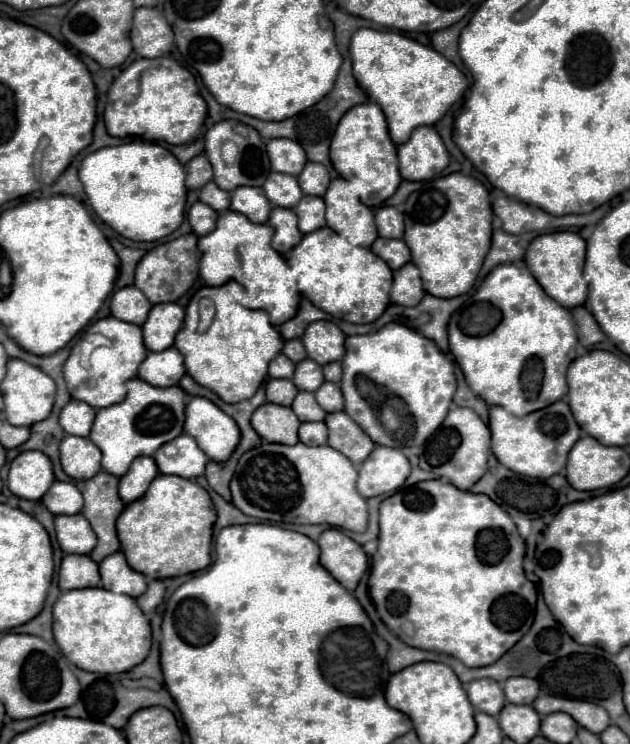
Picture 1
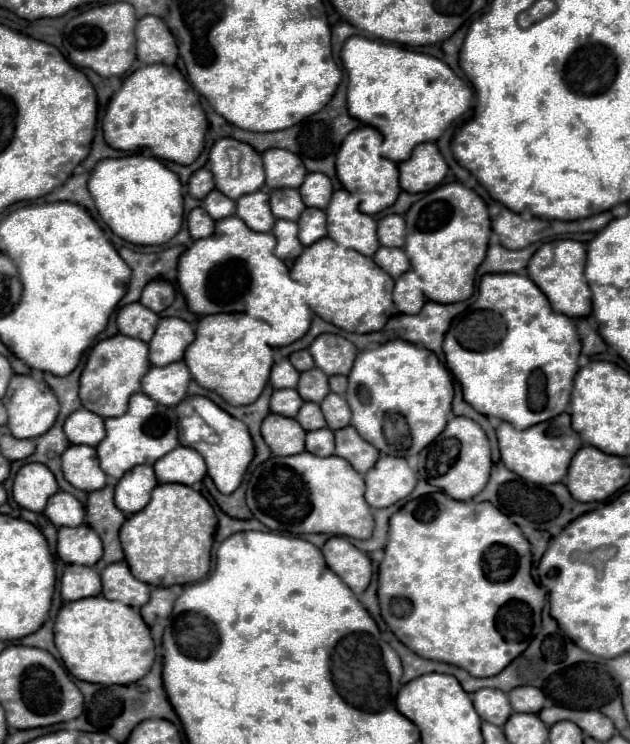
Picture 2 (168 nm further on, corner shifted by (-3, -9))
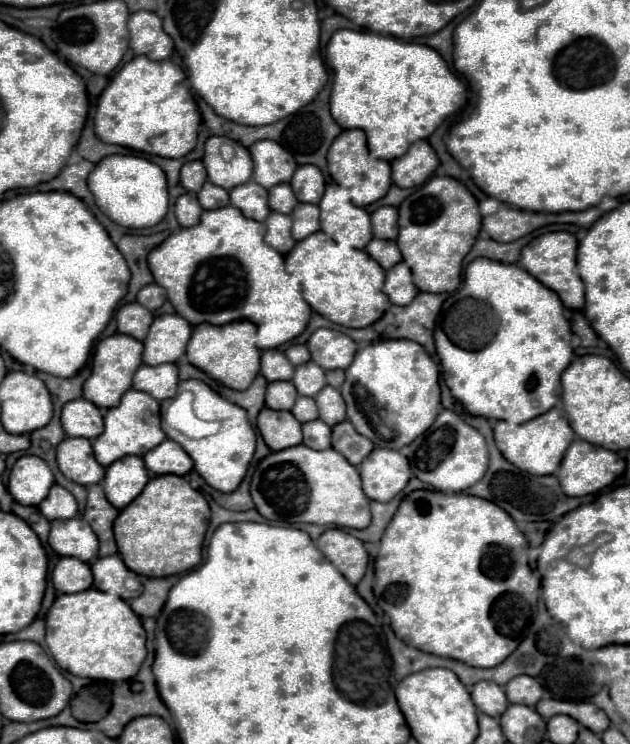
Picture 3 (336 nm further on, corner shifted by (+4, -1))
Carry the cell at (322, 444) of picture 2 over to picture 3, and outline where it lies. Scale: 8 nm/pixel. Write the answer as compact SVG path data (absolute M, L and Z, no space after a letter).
M321 420L303 424L303 444L313 450L331 448L331 426Z

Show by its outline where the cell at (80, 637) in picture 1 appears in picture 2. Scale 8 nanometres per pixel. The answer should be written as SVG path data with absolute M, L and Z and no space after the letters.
M104 596L66 602L56 616L54 642L64 668L74 678L92 684L126 686L138 682L150 672L154 662L154 642L140 612Z

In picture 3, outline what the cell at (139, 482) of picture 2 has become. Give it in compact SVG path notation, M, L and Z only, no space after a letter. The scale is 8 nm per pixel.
M129 456L129 458L121 458L121 462L113 462L113 466L107 468L103 490L109 502L121 510L141 494L147 482L149 482L149 474L145 470L143 458Z

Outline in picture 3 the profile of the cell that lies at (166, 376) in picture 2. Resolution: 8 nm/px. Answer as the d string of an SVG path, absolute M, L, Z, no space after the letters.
M173 362L165 366L141 364L133 376L133 388L145 390L159 402L173 398L177 394L177 386L179 386L179 368Z

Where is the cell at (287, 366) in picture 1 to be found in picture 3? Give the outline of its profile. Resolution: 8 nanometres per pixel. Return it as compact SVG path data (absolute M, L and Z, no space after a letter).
M263 350L261 354L261 374L267 378L267 382L275 380L291 380L293 376L293 364L285 358L279 350Z

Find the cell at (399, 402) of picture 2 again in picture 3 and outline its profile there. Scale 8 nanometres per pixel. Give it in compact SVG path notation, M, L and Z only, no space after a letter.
M377 340L357 350L351 366L345 370L345 382L339 388L347 404L347 418L359 434L369 438L375 446L399 450L421 436L441 410L439 368L425 352L425 348L413 340Z

